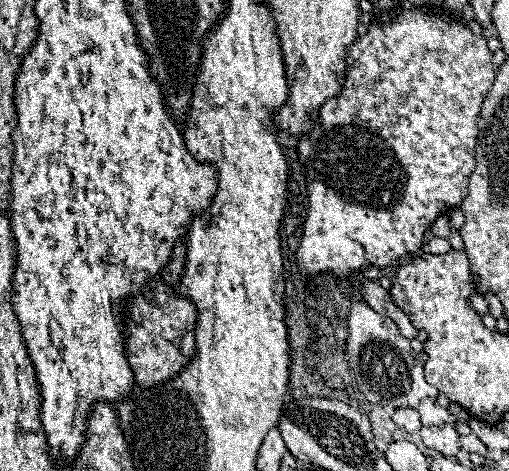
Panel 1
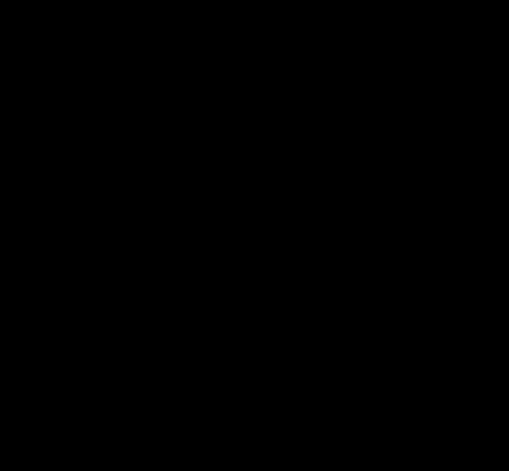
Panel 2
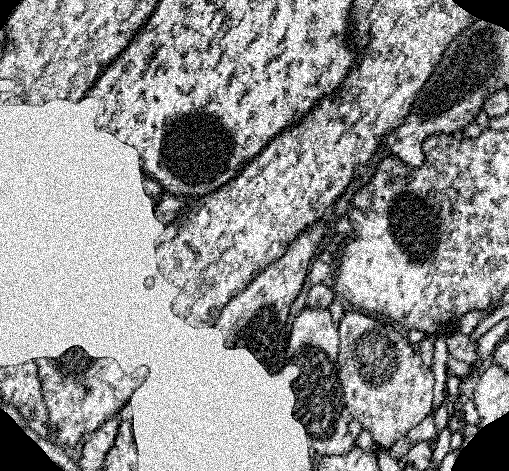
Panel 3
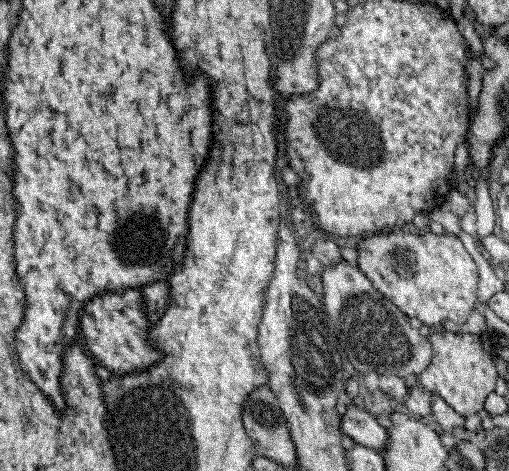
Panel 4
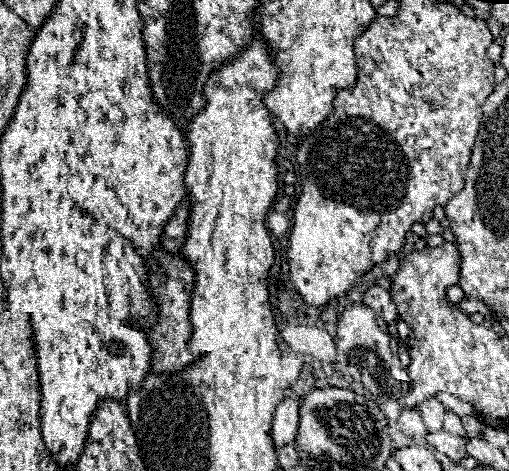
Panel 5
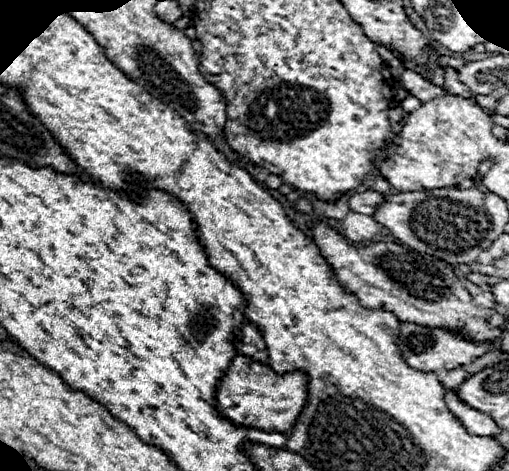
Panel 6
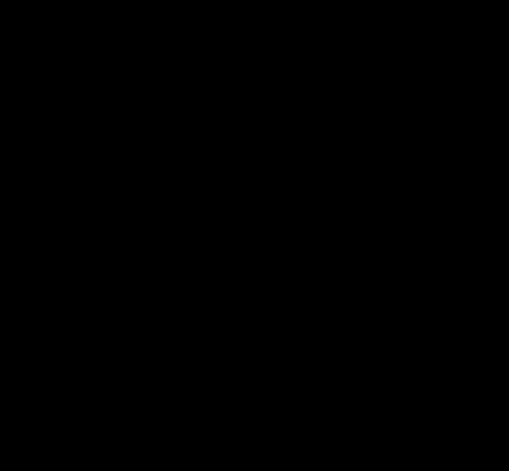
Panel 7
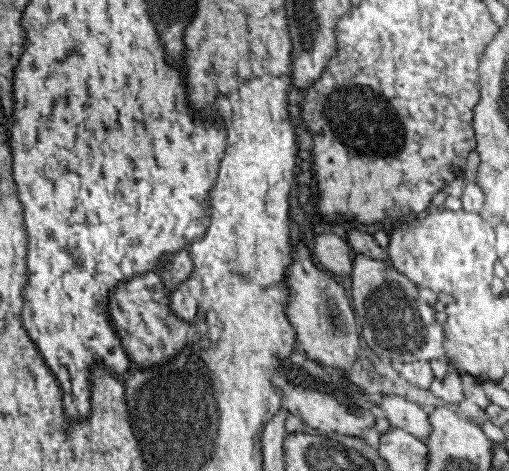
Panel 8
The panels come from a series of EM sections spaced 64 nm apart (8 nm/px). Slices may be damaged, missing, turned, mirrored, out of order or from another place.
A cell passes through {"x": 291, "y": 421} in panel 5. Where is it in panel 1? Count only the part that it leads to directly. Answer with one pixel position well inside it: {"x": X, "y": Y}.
{"x": 273, "y": 449}

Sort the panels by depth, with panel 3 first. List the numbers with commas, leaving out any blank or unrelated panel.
3, 4, 6, 8, 1, 5

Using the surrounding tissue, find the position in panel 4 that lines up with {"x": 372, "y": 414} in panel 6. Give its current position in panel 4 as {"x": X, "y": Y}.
{"x": 185, "y": 430}

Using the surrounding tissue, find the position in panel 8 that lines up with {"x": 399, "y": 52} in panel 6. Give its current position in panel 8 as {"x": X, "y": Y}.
{"x": 487, "y": 159}

